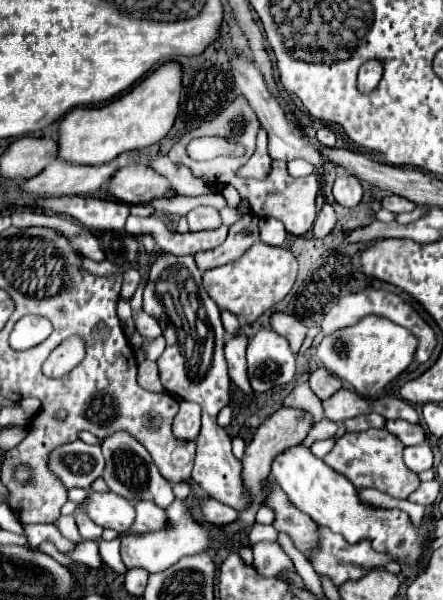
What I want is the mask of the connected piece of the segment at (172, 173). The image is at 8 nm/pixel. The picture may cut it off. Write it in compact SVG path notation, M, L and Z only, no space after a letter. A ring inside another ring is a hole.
M157 156L149 164L151 164L151 168L159 170L165 178L169 178L169 182L175 186L175 190L179 190L179 194L201 196L214 192L207 182L203 182L201 178L195 178L185 166L171 164L171 160L167 156Z

